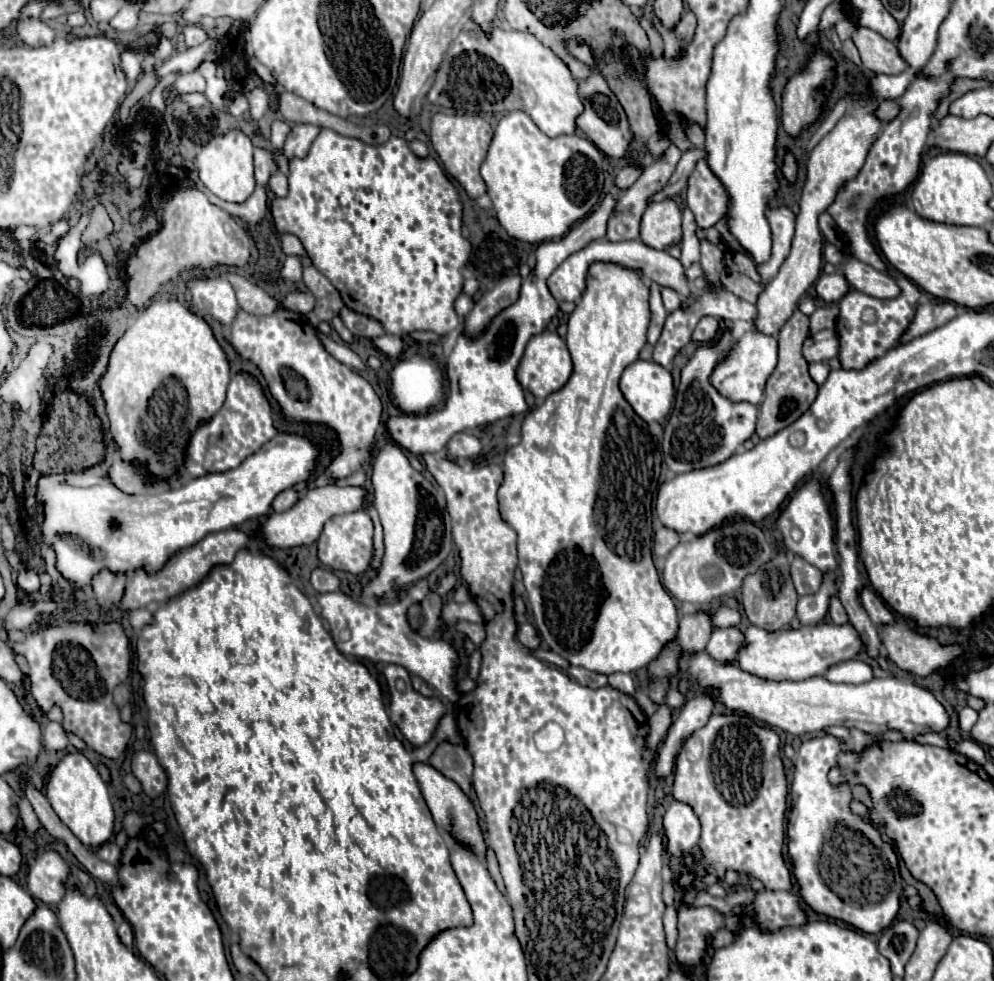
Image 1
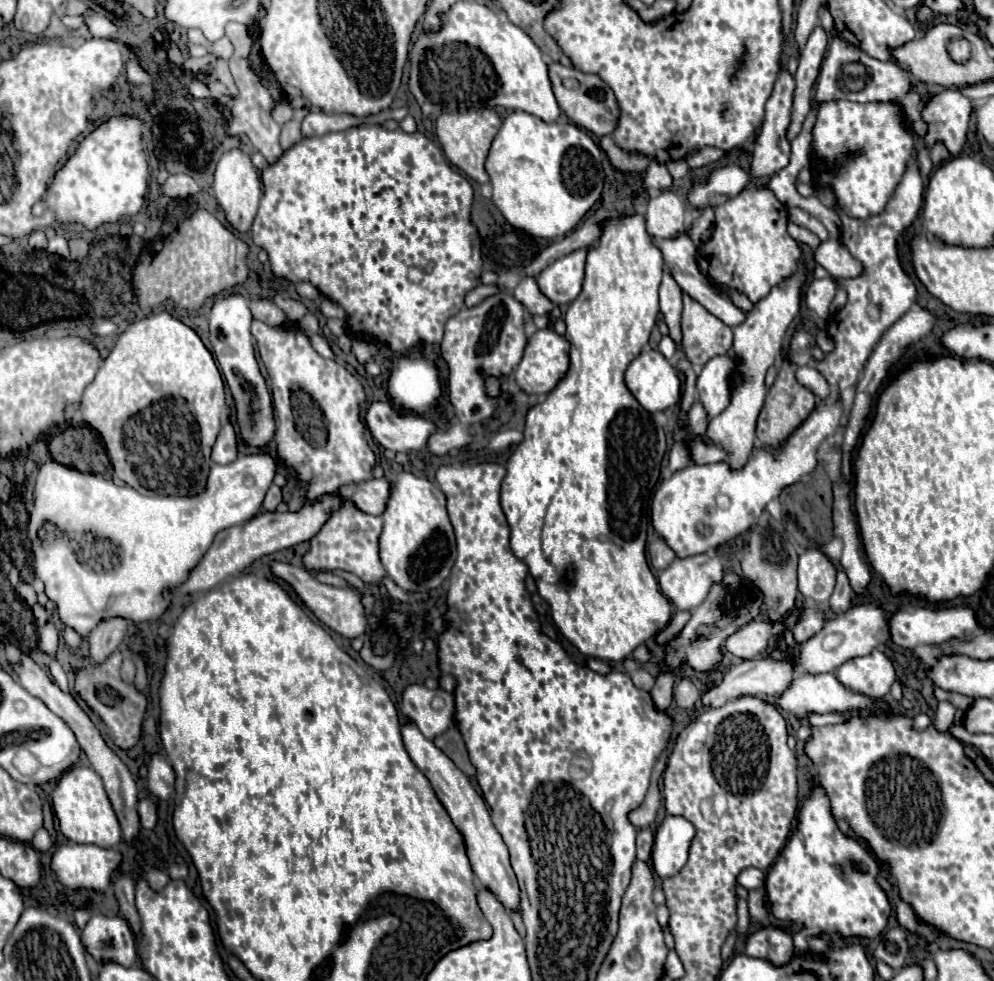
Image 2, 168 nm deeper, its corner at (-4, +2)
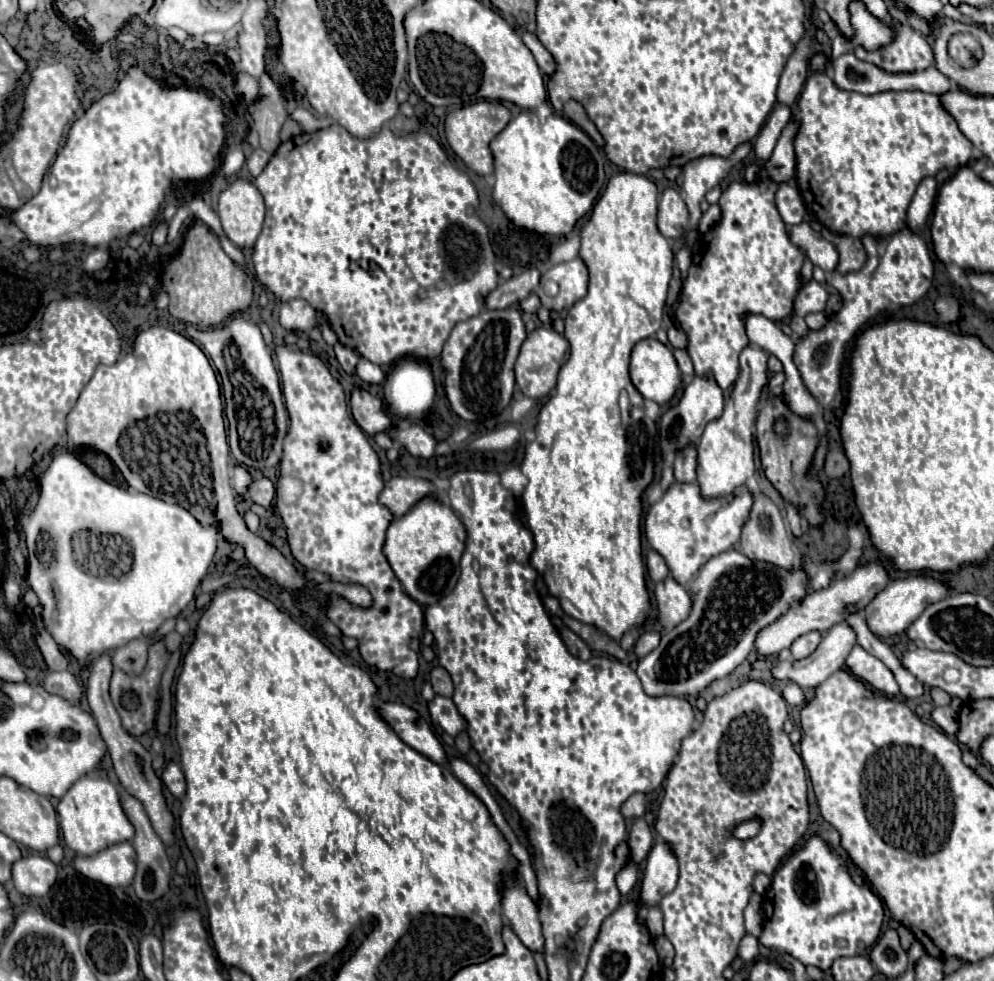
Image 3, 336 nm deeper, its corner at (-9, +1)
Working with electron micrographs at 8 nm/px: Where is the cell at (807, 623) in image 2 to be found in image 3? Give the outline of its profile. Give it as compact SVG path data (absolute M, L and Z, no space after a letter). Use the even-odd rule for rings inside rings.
M807 632L803 636L799 636L793 644L791 644L791 652L793 652L793 658L805 658L809 656L817 644L821 642L821 632Z

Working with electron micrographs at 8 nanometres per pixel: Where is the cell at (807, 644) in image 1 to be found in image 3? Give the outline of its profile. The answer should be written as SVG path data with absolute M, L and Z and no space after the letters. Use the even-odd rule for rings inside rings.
M907 576L893 580L885 586L885 590L877 592L877 596L867 604L865 608L867 626L877 638L889 638L901 634L929 604L943 600L945 596L947 596L947 588L929 576Z

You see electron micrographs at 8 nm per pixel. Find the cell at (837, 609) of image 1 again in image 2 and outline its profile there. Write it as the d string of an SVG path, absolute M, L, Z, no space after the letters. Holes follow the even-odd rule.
M806 549L798 561L798 589L814 601L826 603L836 585L836 567L820 549Z

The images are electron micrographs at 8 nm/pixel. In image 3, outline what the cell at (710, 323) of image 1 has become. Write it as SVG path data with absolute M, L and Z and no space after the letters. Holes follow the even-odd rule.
M761 174L759 184L731 184L721 194L721 220L711 232L699 238L693 252L693 264L687 272L687 280L683 282L679 302L675 304L675 324L683 328L689 338L687 354L693 360L695 374L705 376L713 372L723 390L731 388L737 378L737 356L741 354L741 348L749 344L741 316L753 312L763 314L773 322L787 320L793 314L793 302L801 288L803 252L789 240L789 232L775 204L777 188L777 182L771 182L767 174Z

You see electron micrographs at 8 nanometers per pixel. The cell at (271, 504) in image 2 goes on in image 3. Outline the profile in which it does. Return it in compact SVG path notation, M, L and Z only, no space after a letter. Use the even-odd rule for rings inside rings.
M259 478L253 482L253 488L249 488L249 496L255 504L263 508L271 508L275 502L275 486L269 478Z

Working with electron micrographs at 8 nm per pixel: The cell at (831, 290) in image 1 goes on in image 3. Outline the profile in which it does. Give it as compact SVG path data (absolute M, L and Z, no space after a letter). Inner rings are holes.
M809 280L807 284L801 286L801 292L797 292L795 314L807 316L811 312L823 312L827 306L827 298L829 298L827 288L815 280Z

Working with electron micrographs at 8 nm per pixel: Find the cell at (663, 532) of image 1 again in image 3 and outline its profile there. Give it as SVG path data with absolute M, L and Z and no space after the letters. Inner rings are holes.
M653 548L647 550L647 570L653 582L661 582L665 580L665 576L669 576L669 566L665 564L663 556L659 552L655 552Z

